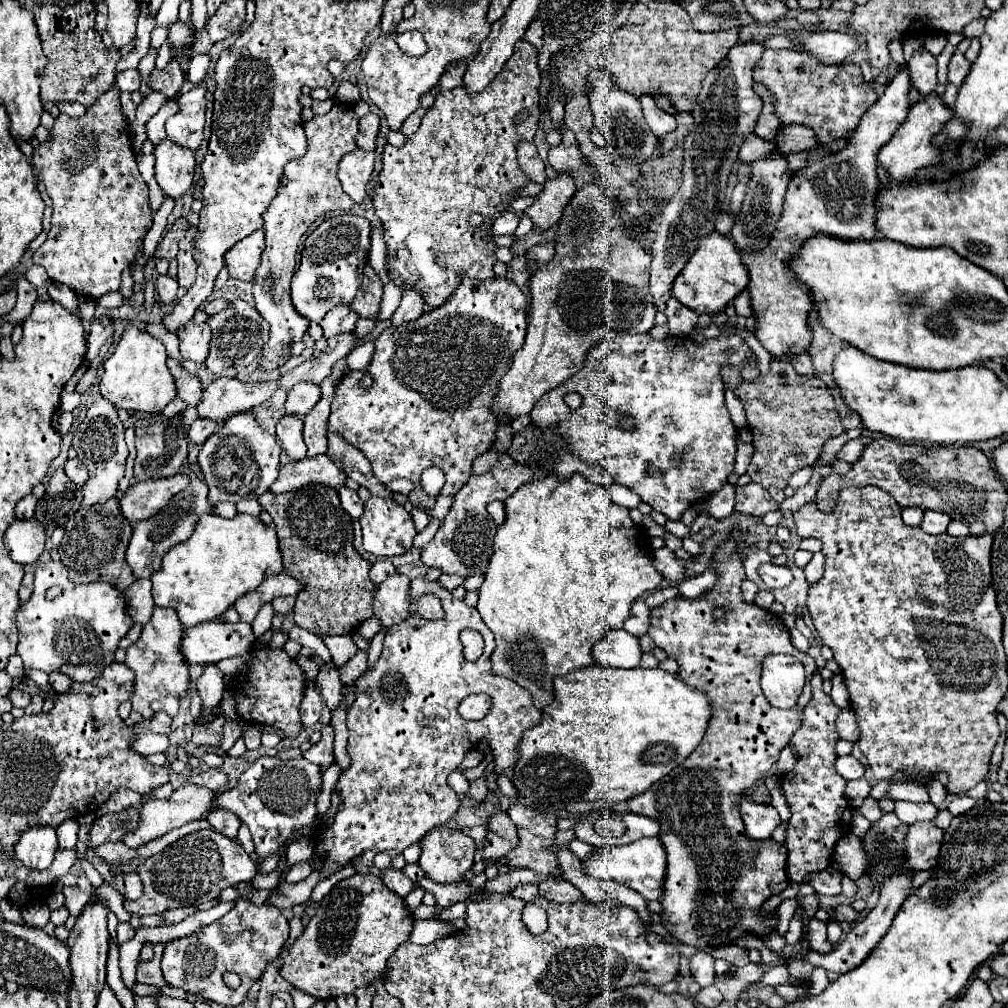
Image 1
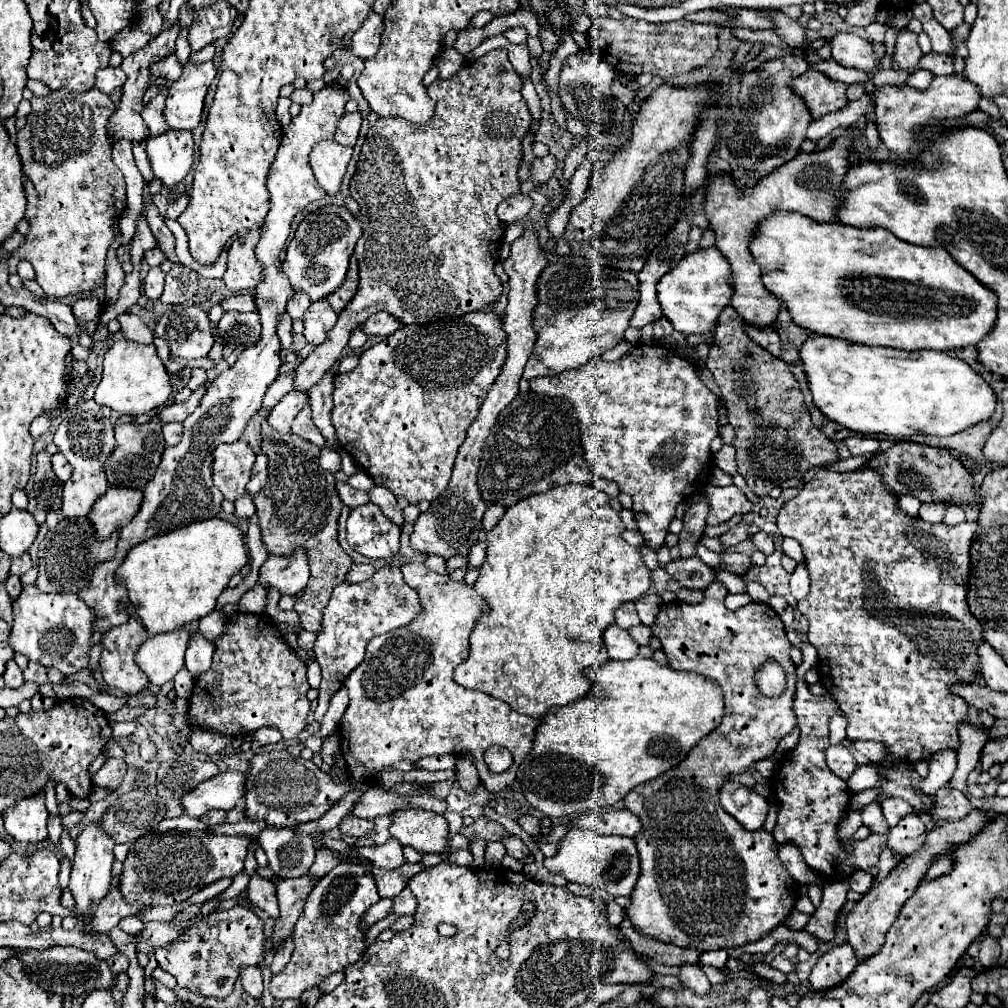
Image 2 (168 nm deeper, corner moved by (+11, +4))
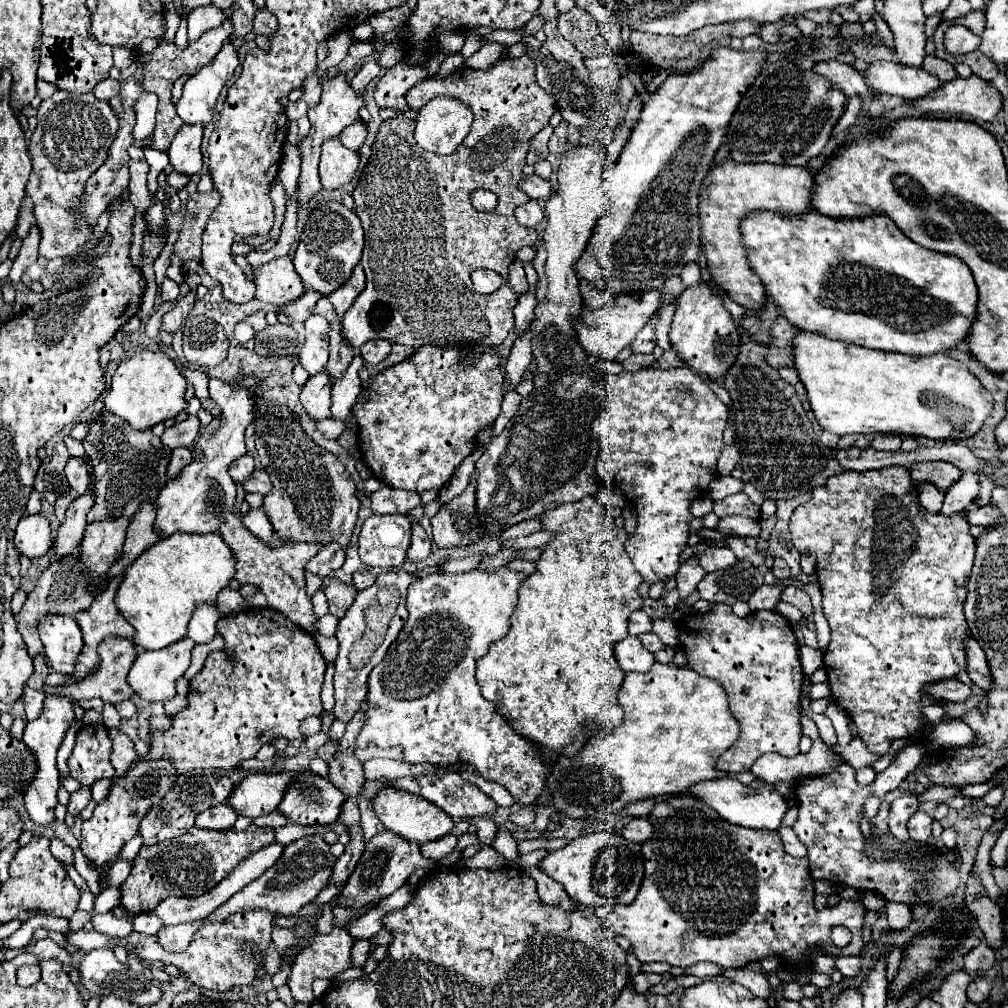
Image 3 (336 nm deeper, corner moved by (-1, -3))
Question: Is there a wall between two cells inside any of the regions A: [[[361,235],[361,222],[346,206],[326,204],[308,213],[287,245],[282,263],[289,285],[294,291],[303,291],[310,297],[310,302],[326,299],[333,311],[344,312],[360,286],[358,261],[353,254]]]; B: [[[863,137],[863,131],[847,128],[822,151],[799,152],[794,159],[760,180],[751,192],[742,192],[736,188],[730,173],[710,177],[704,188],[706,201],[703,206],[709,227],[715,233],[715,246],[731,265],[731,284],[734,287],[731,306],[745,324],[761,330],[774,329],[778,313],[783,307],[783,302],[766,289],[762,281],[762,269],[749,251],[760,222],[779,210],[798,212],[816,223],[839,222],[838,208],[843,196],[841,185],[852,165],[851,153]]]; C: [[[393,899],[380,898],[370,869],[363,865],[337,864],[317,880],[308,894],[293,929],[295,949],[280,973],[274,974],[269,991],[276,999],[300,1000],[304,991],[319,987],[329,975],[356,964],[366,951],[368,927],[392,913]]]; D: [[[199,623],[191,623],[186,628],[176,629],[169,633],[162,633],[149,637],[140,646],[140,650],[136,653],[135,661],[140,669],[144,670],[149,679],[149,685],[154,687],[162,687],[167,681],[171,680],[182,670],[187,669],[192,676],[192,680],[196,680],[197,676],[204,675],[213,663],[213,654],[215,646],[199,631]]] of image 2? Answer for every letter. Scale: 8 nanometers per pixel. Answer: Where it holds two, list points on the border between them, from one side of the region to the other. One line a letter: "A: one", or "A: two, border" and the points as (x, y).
A: two, border (352, 255), (349, 258), (343, 282), (325, 298)
B: one
C: two, border (380, 898), (362, 918), (363, 924), (367, 927)
D: two, border (186, 628), (191, 639), (185, 649), (185, 667)

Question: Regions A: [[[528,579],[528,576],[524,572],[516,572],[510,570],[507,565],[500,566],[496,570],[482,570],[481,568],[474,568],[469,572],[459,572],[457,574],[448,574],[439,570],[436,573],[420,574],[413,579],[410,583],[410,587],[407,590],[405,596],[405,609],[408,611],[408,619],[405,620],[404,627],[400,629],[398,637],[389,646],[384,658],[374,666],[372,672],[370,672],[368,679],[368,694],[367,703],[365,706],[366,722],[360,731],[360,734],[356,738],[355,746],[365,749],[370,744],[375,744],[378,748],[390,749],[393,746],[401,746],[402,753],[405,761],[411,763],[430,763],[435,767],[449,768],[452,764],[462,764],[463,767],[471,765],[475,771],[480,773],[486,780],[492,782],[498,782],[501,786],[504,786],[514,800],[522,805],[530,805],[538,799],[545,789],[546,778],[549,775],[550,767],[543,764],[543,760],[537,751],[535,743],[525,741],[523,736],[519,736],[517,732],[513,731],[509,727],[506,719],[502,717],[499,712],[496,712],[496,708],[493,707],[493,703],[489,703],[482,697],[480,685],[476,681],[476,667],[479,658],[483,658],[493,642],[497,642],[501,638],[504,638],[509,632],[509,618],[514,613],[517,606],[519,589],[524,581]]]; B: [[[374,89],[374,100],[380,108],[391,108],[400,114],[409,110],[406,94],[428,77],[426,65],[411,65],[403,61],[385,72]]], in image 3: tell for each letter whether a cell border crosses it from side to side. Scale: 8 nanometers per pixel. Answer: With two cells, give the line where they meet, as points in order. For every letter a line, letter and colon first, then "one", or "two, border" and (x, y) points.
A: one
B: one

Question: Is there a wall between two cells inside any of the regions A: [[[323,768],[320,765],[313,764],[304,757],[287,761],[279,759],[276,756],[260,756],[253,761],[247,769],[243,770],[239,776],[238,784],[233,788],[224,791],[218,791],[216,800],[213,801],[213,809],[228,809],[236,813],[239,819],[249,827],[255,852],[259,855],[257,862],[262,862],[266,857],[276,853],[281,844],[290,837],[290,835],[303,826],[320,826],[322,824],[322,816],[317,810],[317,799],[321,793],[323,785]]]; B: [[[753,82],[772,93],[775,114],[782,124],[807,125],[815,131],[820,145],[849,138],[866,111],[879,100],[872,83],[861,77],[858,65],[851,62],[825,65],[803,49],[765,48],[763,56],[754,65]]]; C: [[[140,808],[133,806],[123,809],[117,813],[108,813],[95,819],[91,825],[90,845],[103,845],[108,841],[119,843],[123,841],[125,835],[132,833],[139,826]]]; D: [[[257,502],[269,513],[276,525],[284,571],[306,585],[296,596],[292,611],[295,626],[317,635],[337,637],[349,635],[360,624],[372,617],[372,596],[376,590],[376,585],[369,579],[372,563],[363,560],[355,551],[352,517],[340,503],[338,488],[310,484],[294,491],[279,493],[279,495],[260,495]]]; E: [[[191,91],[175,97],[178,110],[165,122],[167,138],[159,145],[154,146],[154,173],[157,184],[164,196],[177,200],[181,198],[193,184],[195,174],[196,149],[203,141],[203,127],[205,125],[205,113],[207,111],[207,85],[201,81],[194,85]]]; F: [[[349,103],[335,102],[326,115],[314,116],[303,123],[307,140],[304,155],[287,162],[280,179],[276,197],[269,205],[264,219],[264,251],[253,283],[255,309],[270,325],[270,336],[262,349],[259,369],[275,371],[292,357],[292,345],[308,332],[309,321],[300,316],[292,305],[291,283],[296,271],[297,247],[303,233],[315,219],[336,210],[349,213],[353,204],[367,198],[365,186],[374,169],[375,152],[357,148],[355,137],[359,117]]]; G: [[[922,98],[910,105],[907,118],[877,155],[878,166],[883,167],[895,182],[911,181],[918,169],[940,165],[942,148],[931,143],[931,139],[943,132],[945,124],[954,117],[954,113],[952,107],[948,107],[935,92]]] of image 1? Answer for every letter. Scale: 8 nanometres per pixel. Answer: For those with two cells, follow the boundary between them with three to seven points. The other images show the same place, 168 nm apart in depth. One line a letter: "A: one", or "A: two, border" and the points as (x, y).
A: one
B: one
C: one
D: one
E: two, border (167, 138), (181, 146), (194, 150)
F: two, border (357, 148), (348, 152), (338, 162), (336, 171), (340, 187), (354, 203)
G: one

